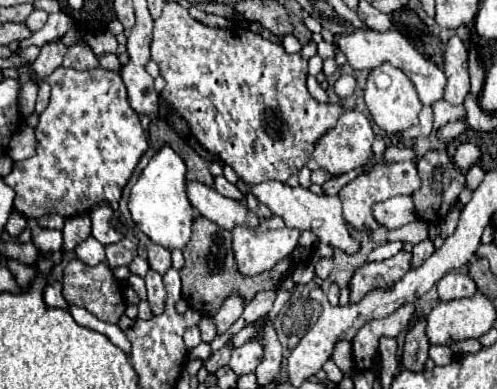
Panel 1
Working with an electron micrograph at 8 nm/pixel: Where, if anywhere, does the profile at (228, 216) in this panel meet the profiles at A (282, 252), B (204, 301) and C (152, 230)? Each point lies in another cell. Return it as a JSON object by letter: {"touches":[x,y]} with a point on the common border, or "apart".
{"A":{"touches":[247,226]},"B":{"touches":[214,222]},"C":{"touches":[189,199]}}

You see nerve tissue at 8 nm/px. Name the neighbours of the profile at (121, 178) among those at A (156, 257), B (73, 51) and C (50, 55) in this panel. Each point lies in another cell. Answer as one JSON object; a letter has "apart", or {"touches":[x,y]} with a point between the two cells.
{"A":"apart","B":{"touches":[79,70]},"C":{"touches":[52,72]}}

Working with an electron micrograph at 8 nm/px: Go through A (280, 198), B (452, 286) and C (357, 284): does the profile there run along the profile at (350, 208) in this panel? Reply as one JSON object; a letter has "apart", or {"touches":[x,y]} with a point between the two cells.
{"A":{"touches":[342,209]},"B":"apart","C":"apart"}

